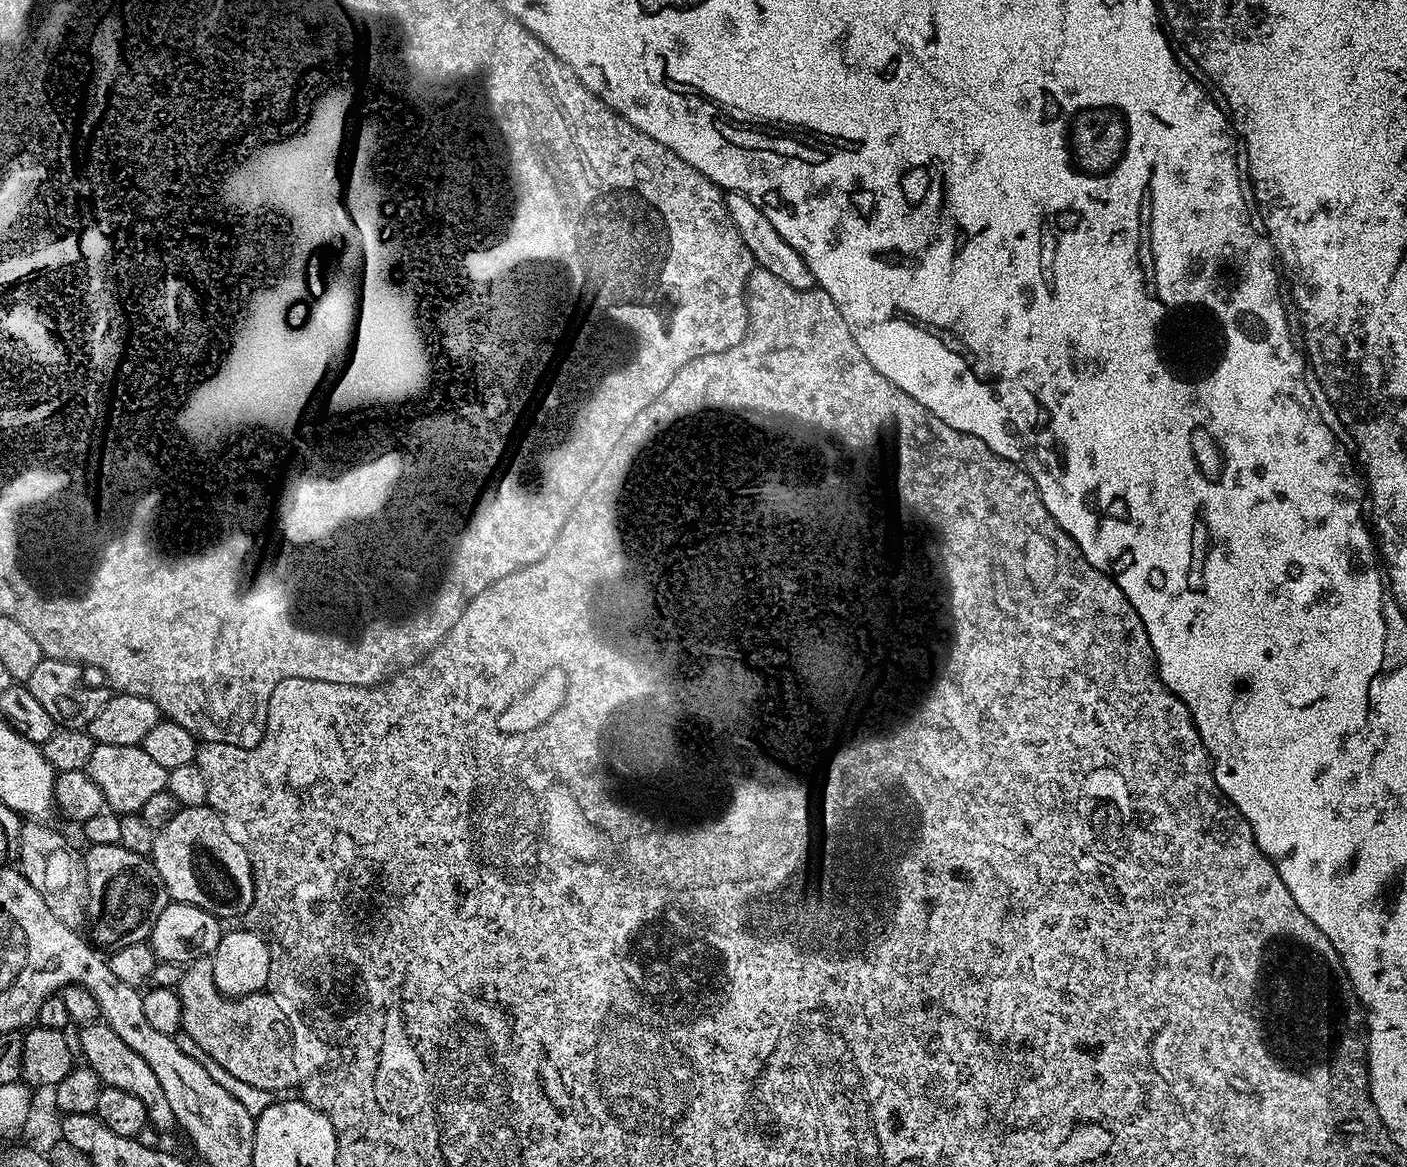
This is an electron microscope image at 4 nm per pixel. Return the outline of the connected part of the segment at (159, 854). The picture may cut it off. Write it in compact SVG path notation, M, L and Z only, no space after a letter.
M181 807L173 820L158 829L150 859L175 903L193 904L224 922L231 916L247 917L254 902L252 857L230 838L224 819L212 808Z

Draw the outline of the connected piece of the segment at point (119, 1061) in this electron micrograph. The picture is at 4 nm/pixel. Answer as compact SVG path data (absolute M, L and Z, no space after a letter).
M103 1022L85 1024L79 1029L79 1032L79 1055L81 1052L88 1059L85 1060L87 1067L92 1068L94 1074L98 1074L102 1083L109 1088L126 1090L129 1094L134 1094L134 1098L141 1100L142 1106L146 1106L148 1122L153 1129L156 1127L160 1132L168 1132L171 1128L177 1127L174 1109L171 1108L165 1092L162 1091L154 1070L150 1070L150 1066L146 1063L146 1058L134 1054L134 1050L130 1050L130 1046L126 1046L126 1042L122 1042L122 1038L118 1038L118 1034L114 1034L114 1030L110 1030L110 1026Z

